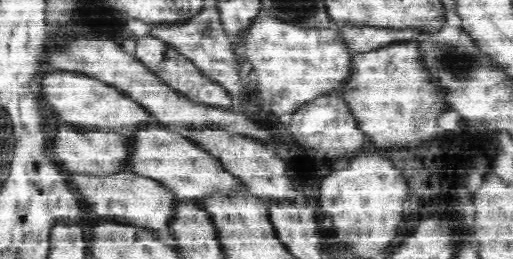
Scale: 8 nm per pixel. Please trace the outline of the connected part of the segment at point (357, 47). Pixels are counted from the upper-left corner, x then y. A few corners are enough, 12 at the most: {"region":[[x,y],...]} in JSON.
{"region":[[341,24],[350,49],[366,53],[394,41],[408,41],[416,33]]}

